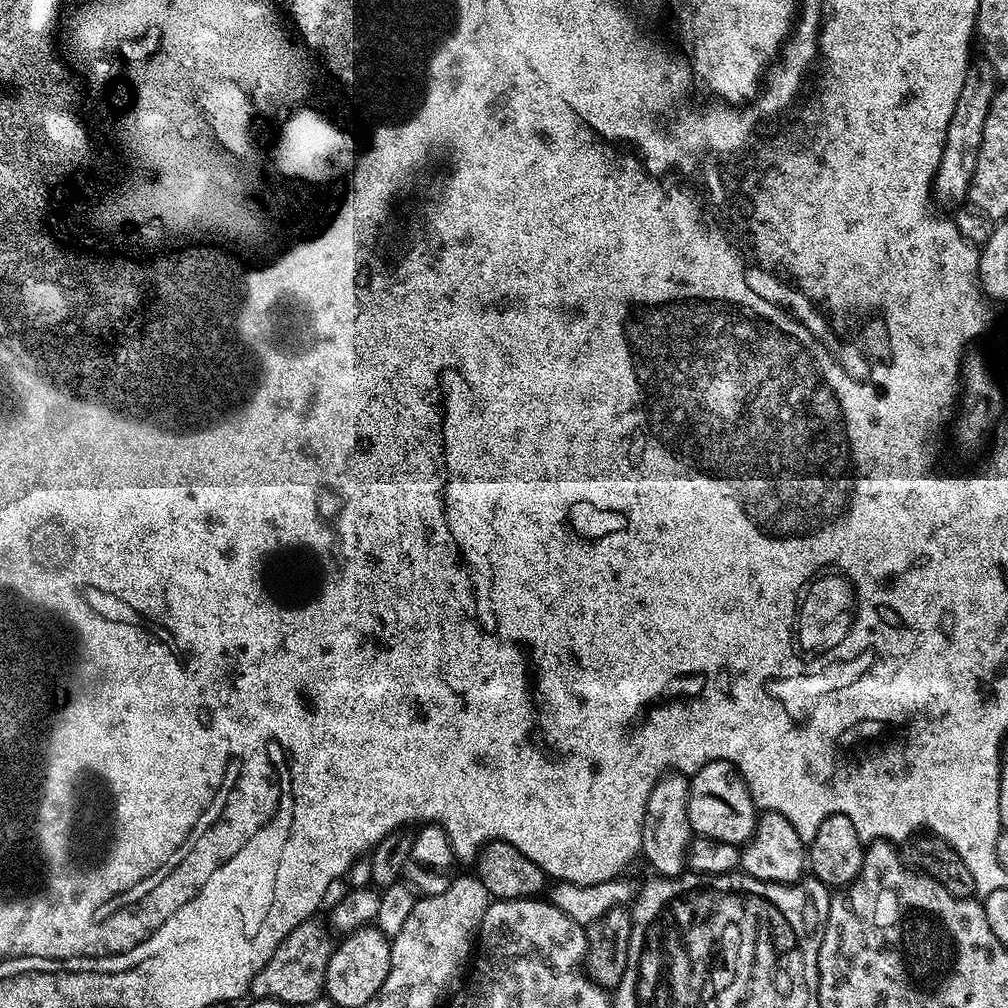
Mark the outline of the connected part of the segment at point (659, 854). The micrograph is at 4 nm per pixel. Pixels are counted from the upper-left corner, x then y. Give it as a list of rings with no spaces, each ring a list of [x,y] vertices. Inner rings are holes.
[[[669,770],[658,778],[650,790],[650,798],[646,798],[640,851],[656,876],[678,876],[685,871],[688,842],[694,835],[688,817],[689,791],[689,777],[685,773]]]

